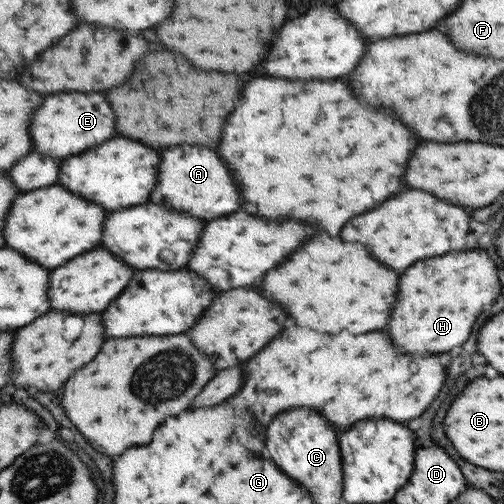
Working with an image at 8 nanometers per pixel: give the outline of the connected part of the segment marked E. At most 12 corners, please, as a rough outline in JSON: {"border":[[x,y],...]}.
{"border":[[101,91],[47,95],[33,152],[64,159],[116,137]]}

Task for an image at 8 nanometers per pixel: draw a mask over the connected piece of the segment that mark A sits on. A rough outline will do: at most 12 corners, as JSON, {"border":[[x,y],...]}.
{"border":[[160,150],[150,200],[218,218],[244,200],[222,156]]}

